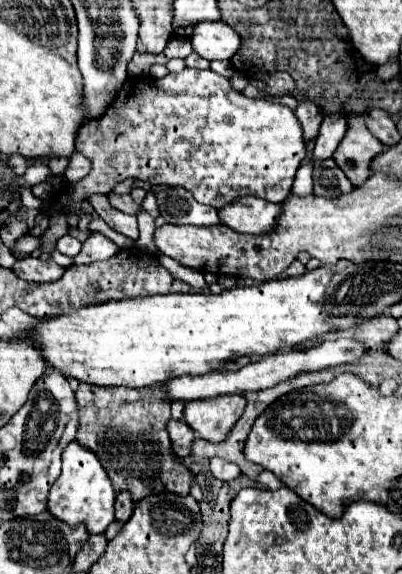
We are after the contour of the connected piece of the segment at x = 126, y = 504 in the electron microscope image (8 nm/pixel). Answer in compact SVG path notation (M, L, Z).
M120 492L120 494L116 496L114 508L116 508L114 520L116 520L116 522L122 522L122 524L128 522L128 518L130 518L130 514L132 514L132 508L134 508L134 504L132 504L132 500L130 500L130 494L128 494L128 492Z

